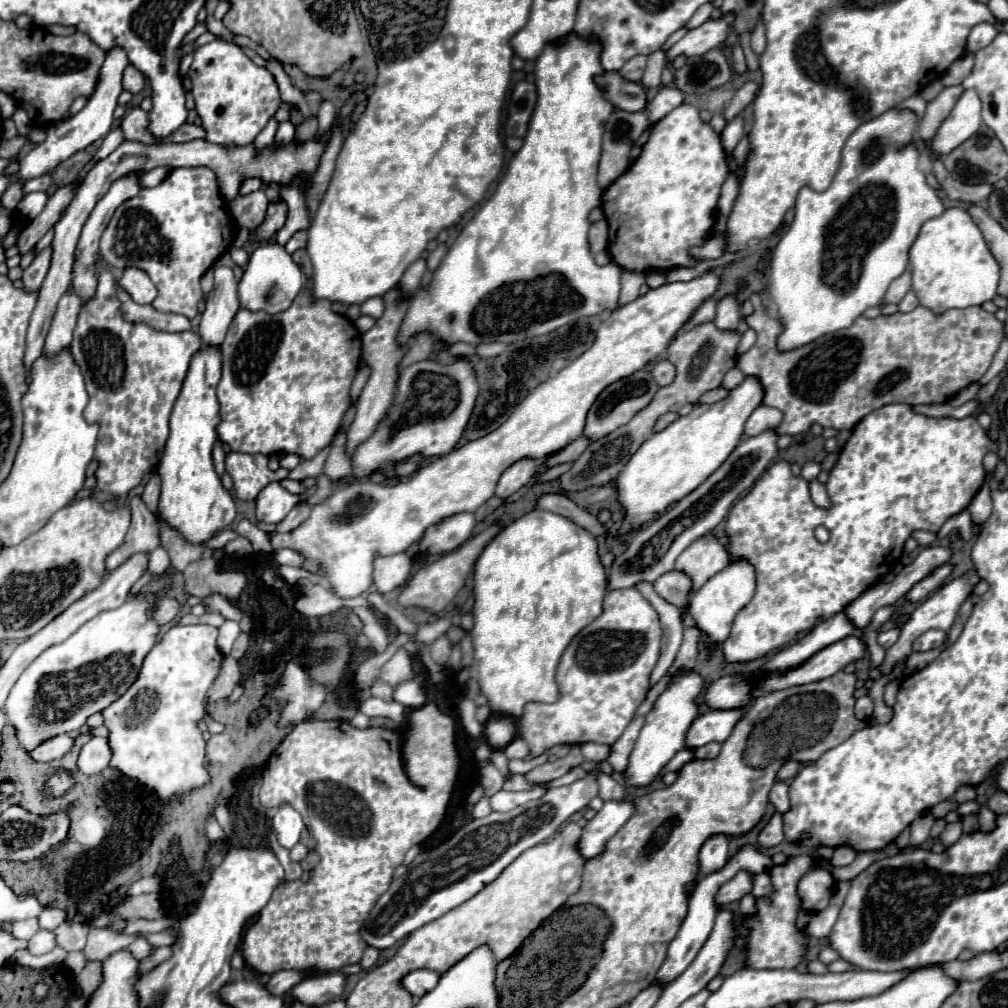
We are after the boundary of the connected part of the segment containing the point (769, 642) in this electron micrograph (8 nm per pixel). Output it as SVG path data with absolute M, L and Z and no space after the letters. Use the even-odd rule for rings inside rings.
M894 403L872 411L854 427L828 477L828 495L832 501L828 511L808 503L808 483L802 477L794 479L786 461L770 465L750 493L734 503L726 523L730 557L746 557L756 569L756 595L738 611L732 633L722 643L726 663L762 659L770 651L796 641L798 635L808 633L820 619L830 619L844 611L860 593L892 573L912 531L924 529L936 533L948 517L968 507L984 483L986 471L982 459L990 451L998 451L998 443L986 435L974 415L964 419L926 417L916 413L912 405ZM818 525L830 531L826 543L818 543L814 537Z

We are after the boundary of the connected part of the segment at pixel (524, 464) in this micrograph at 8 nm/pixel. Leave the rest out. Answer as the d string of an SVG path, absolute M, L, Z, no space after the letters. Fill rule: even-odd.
M520 459L520 461L512 463L512 467L508 467L508 471L504 471L504 475L500 477L500 481L496 485L496 497L510 497L520 487L524 487L532 479L536 465L538 465L536 459Z

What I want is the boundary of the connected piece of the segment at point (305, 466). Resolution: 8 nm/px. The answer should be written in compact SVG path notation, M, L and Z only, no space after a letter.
M332 445L324 447L324 449L322 449L316 457L312 457L312 459L304 459L296 469L290 471L288 479L292 479L292 481L304 481L304 479L308 479L308 477L318 477L320 471L322 471L322 467L324 467L324 461L326 461L326 457L328 457L328 453L330 453L330 447L332 447Z

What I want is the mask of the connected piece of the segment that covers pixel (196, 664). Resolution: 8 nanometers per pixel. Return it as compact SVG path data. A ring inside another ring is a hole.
M174 625L144 657L136 683L102 711L104 727L110 731L110 767L164 803L210 783L210 773L204 767L206 741L198 725L206 715L206 693L224 659L216 639L218 627Z

